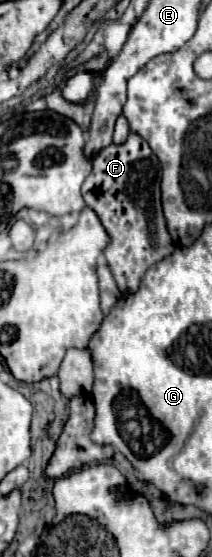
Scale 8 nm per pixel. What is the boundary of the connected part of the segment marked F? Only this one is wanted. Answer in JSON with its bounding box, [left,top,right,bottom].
[82,132,174,294]

